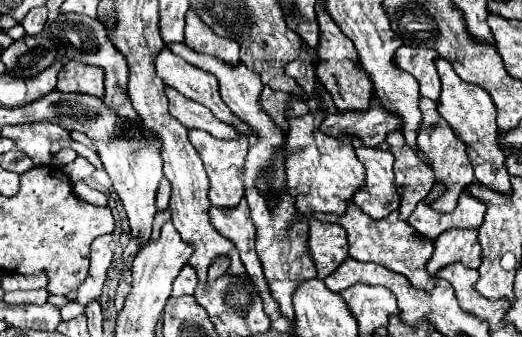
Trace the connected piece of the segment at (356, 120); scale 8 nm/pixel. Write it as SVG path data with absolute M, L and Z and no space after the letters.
M374 95L368 111L336 111L324 119L320 129L328 135L340 135L346 131L348 135L358 135L366 147L378 147L388 131L400 131L400 119L388 115Z

